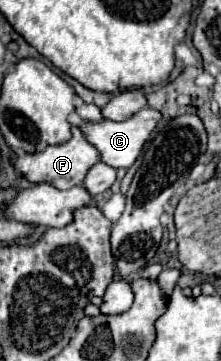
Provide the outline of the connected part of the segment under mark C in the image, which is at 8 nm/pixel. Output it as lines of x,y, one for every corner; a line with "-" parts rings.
144,107
140,109
138,113
134,113
132,117
128,117
126,121
108,121
108,119
102,119
102,121
86,121
86,123
80,123
80,129
84,133
84,137
96,147
96,151
100,153
100,161
118,169
118,167
124,167
128,169
136,157
140,155
144,143
148,141
150,133
154,131
156,123
160,119
160,113
150,109
150,107

